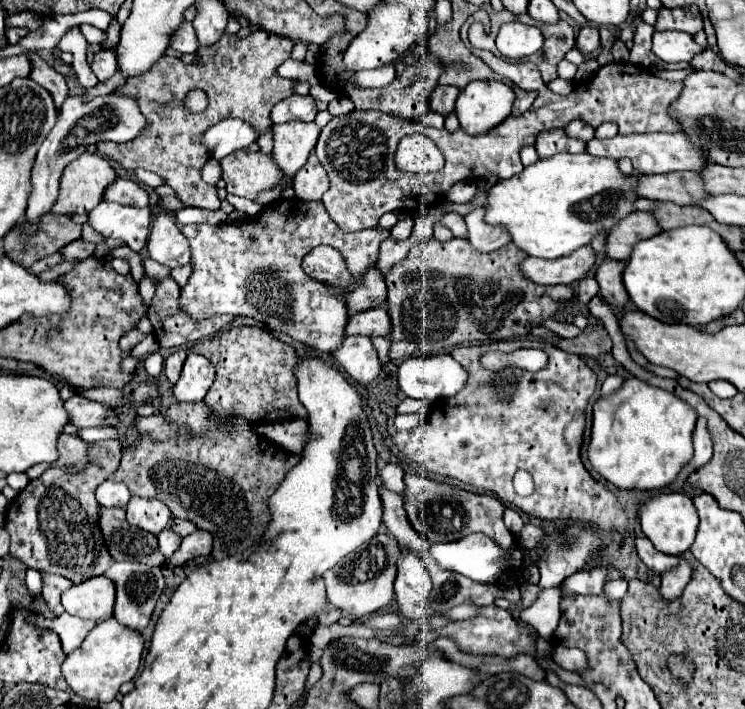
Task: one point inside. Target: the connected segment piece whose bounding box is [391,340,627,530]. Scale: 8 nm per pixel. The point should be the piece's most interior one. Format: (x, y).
(501, 422)

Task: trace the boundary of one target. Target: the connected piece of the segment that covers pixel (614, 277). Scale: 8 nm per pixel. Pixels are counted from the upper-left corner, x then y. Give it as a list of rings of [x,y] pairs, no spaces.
[[[603,260],[603,264],[597,268],[595,272],[595,280],[601,286],[601,296],[603,300],[607,300],[611,306],[625,306],[627,298],[627,290],[623,290],[623,280],[621,274],[625,270],[625,262],[619,260]]]

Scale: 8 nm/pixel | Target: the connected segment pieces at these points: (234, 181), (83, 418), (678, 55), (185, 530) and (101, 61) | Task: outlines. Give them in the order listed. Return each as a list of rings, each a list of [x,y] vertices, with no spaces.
[[[237,150],[225,158],[225,184],[227,184],[225,190],[229,194],[253,200],[261,190],[275,186],[277,180],[279,180],[279,170],[275,170],[275,162],[271,160],[271,156],[263,156],[261,152],[245,154],[243,150]]]
[[[79,394],[71,396],[67,402],[65,402],[65,410],[69,414],[69,424],[77,426],[77,428],[83,428],[83,426],[101,426],[103,422],[109,424],[109,426],[115,426],[117,424],[117,416],[115,412],[107,412],[103,408],[103,404],[99,402],[91,402]]]
[[[655,32],[653,34],[653,54],[663,62],[691,62],[693,56],[701,54],[701,48],[687,32]]]
[[[173,518],[173,520],[171,520],[171,530],[173,530],[175,534],[181,534],[181,538],[187,536],[187,534],[191,534],[191,530],[195,530],[195,528],[197,528],[197,526],[195,526],[193,522],[179,520],[179,518]]]
[[[101,50],[93,56],[91,68],[95,72],[95,76],[99,78],[99,82],[109,80],[115,72],[117,72],[117,56],[111,50]]]

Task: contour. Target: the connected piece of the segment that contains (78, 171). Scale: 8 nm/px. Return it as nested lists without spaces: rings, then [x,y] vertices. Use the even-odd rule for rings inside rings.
[[[81,154],[75,162],[71,162],[59,180],[59,196],[51,208],[51,214],[65,214],[65,216],[73,216],[73,214],[89,214],[89,210],[93,210],[93,206],[97,206],[103,198],[103,190],[115,180],[115,172],[109,164],[107,158],[99,156],[99,154]]]

